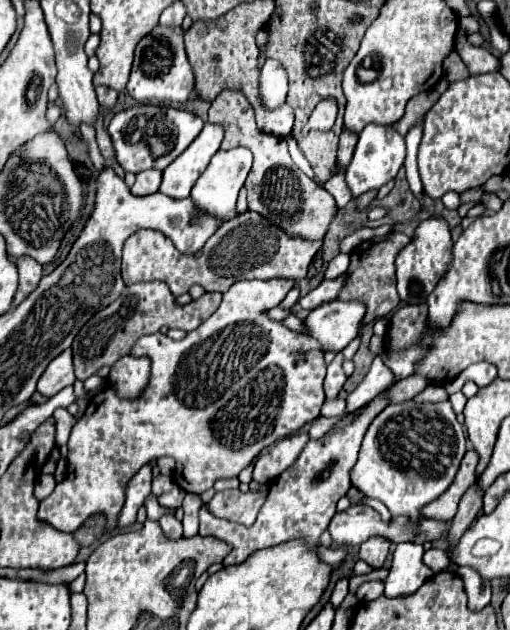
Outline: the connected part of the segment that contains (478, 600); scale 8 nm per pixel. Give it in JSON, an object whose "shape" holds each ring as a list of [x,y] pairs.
{"shape":[[[460,567],[458,575],[462,577],[468,593],[468,609],[470,611],[482,611],[491,601],[491,583],[482,583],[480,575],[472,567]]]}

